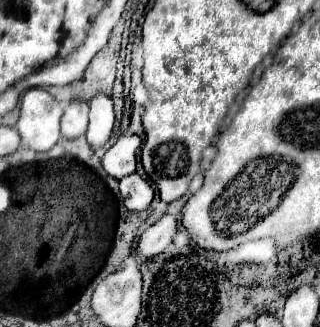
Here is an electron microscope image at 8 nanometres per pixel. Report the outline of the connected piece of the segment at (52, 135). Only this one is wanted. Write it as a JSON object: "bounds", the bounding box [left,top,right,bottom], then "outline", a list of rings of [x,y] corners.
{"bounds":[16,89,62,151],"outline":[[[28,89],[20,103],[16,129],[24,147],[48,151],[60,139],[62,105],[44,89]]]}

